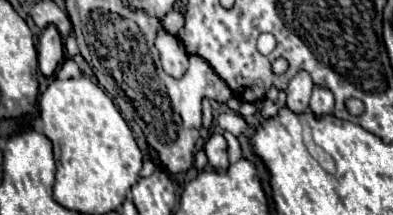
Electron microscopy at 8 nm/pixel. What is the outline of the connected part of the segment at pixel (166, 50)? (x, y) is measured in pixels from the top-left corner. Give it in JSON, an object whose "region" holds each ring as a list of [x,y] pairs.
{"region":[[[160,29],[156,35],[156,49],[160,53],[162,67],[168,75],[182,77],[188,67],[188,53],[176,35]]]}

